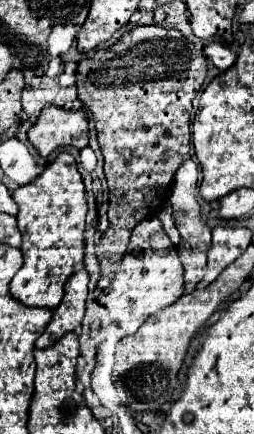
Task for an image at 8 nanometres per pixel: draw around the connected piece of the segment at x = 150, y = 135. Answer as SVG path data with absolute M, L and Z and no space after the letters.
M139 25L135 27L133 31L125 33L115 45L111 47L105 47L105 49L97 49L93 57L85 57L79 61L79 67L77 67L77 91L79 91L79 101L83 101L83 107L93 115L95 119L95 129L97 129L97 137L99 137L99 147L101 147L101 153L105 157L105 179L109 183L109 229L105 231L105 239L111 243L109 247L103 247L105 255L109 257L121 257L125 251L127 251L127 245L129 245L129 237L131 237L131 231L133 227L147 219L153 211L153 205L159 201L159 199L165 199L167 197L167 191L171 187L171 179L173 179L173 173L179 169L179 163L185 163L190 158L190 118L191 118L191 103L197 95L197 91L201 89L203 81L205 81L205 75L207 75L207 59L201 51L201 45L195 45L191 41L187 41L179 31L175 29L163 29L159 25Z

